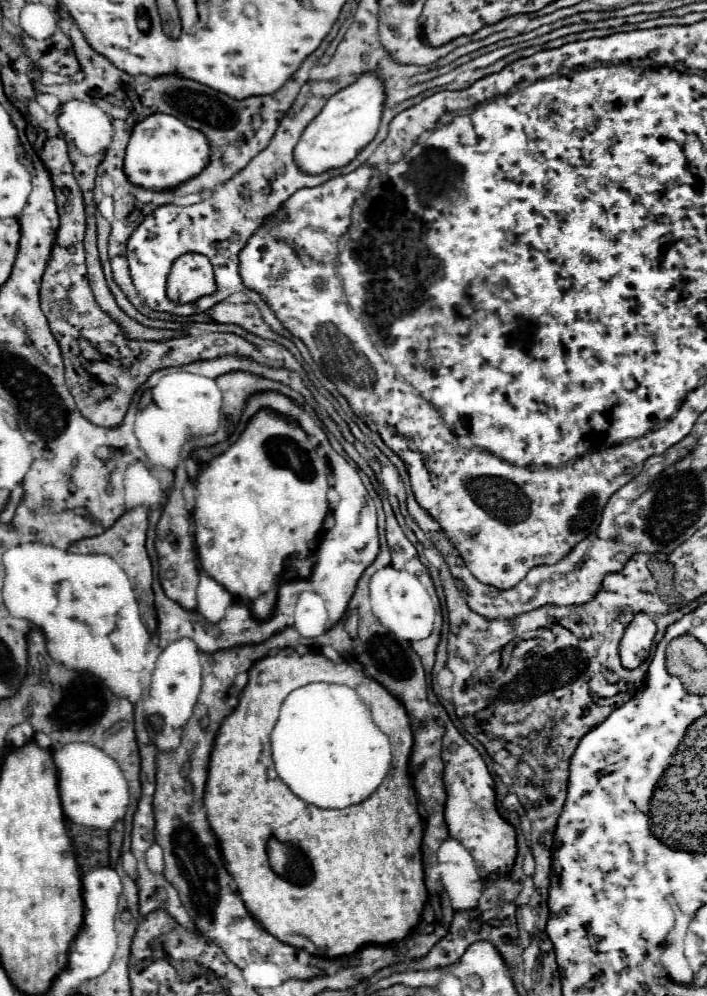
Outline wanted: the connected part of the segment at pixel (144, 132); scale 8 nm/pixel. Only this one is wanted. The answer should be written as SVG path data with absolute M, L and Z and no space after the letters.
M151 115L137 123L131 133L125 155L125 173L131 183L157 191L177 187L179 183L195 177L207 163L209 145L201 131L187 127L173 115Z

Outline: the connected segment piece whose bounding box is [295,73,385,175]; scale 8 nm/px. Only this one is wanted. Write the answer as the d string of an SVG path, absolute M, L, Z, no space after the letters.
M369 73L361 75L359 81L335 93L303 131L299 145L295 147L297 167L307 175L319 175L329 169L349 165L357 157L357 153L377 135L383 113L383 99L383 81Z

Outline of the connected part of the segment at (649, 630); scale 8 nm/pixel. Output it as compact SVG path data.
M635 615L621 639L621 663L625 669L637 669L649 657L655 633L657 627L651 615Z

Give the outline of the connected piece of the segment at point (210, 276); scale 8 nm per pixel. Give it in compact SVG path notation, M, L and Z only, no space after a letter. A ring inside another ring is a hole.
M185 253L175 259L167 277L167 297L173 303L195 303L199 297L212 294L217 285L209 259L199 253Z

